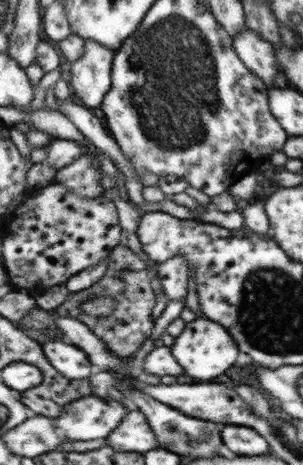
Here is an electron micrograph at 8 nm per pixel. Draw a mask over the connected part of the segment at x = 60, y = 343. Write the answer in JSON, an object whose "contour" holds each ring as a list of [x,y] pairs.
{"contour":[[[52,339],[42,345],[46,345],[46,355],[54,363],[54,367],[66,373],[66,377],[84,380],[94,373],[94,363],[90,361],[90,355],[69,340]]]}

